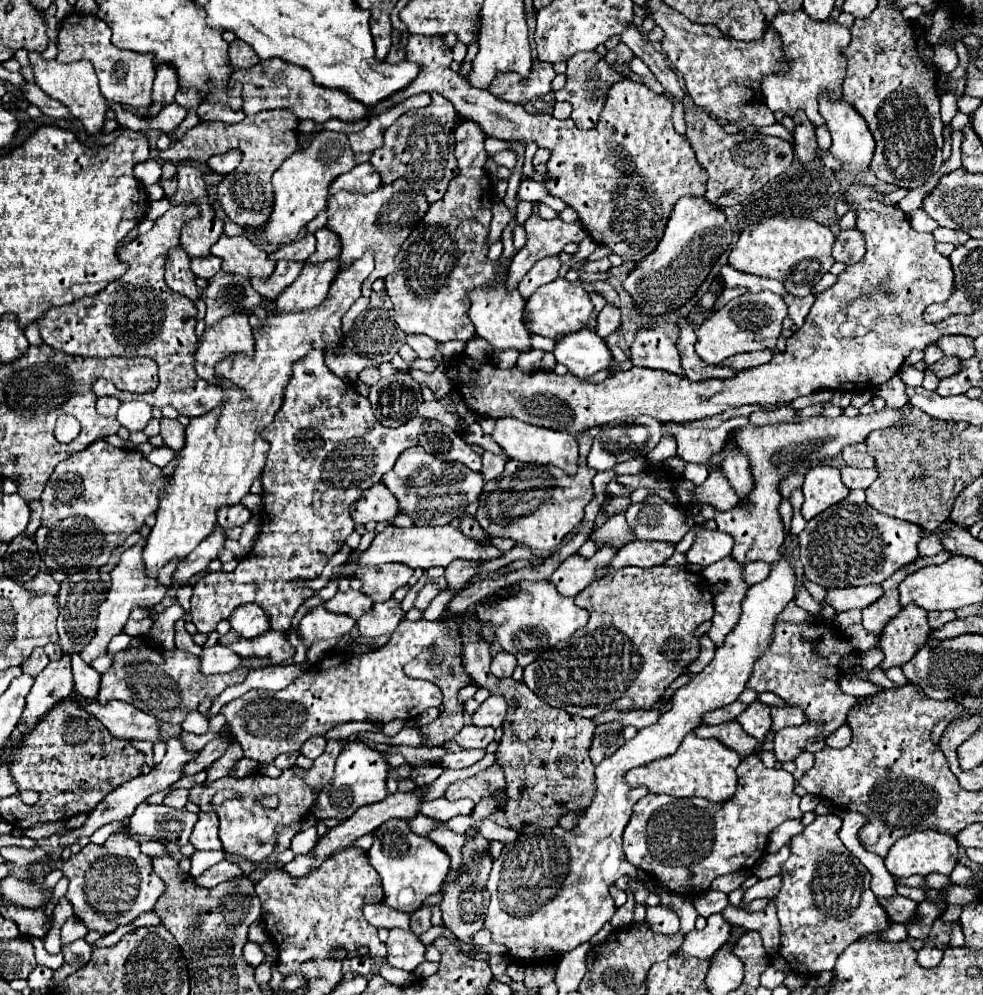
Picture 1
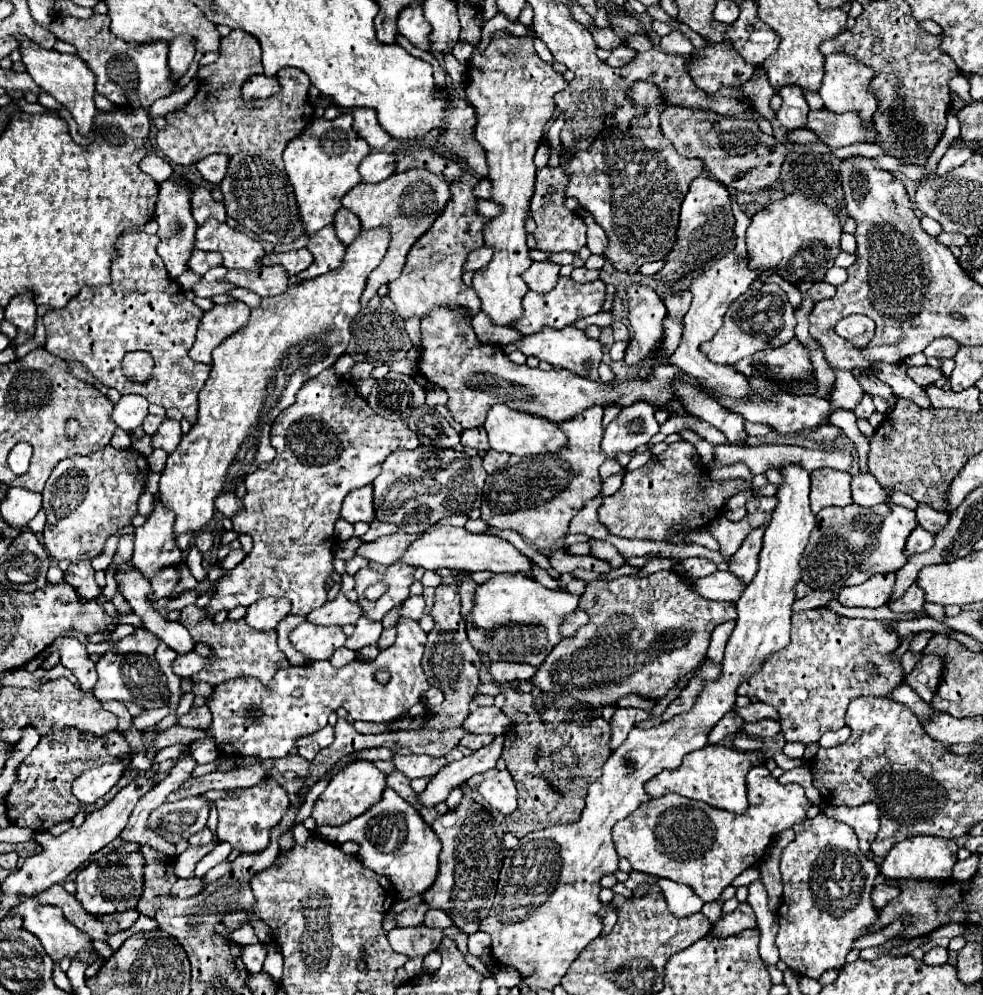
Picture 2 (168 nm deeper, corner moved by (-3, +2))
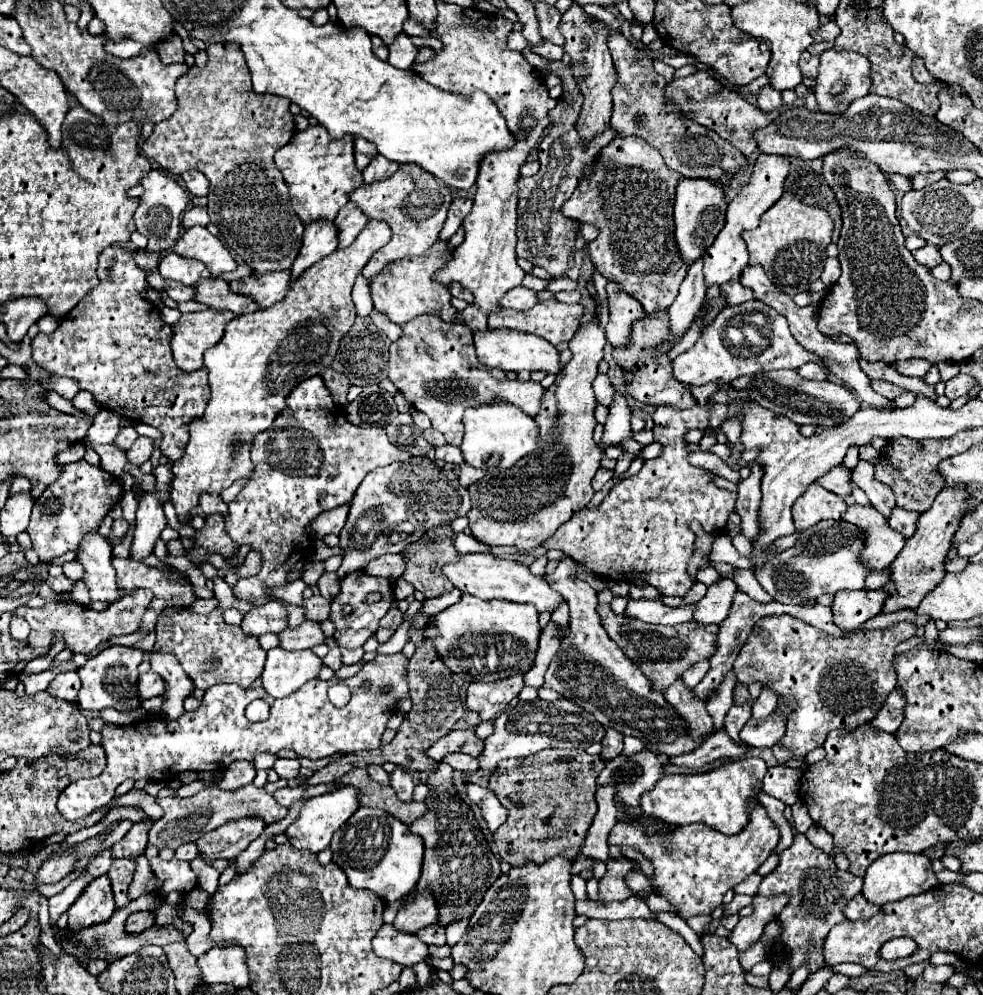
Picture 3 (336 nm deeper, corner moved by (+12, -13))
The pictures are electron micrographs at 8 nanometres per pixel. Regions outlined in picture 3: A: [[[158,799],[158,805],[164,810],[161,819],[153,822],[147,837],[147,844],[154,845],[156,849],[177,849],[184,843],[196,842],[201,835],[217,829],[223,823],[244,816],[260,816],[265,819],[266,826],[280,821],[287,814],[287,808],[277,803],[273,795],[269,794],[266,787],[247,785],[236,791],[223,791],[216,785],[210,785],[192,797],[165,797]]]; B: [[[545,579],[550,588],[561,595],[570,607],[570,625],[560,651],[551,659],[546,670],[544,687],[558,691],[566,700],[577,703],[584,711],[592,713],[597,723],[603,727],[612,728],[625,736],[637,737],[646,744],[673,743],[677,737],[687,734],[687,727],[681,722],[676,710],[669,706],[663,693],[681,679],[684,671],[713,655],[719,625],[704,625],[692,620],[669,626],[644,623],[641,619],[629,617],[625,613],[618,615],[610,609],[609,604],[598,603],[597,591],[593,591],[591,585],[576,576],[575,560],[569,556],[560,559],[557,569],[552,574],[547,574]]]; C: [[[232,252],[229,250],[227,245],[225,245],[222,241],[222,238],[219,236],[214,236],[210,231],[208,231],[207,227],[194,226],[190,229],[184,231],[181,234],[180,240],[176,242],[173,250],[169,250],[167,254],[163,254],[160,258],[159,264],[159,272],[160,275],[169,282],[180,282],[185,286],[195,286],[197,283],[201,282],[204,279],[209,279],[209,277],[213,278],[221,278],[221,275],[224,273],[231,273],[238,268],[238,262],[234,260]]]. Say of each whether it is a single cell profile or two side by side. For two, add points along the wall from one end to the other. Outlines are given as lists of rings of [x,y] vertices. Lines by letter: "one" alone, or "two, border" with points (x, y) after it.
A: one
B: two, border (598, 603), (595, 610), (609, 638), (641, 670), (651, 688), (662, 694)
C: two, border (172, 252), (176, 252), (181, 256), (196, 258), (207, 268), (211, 275)

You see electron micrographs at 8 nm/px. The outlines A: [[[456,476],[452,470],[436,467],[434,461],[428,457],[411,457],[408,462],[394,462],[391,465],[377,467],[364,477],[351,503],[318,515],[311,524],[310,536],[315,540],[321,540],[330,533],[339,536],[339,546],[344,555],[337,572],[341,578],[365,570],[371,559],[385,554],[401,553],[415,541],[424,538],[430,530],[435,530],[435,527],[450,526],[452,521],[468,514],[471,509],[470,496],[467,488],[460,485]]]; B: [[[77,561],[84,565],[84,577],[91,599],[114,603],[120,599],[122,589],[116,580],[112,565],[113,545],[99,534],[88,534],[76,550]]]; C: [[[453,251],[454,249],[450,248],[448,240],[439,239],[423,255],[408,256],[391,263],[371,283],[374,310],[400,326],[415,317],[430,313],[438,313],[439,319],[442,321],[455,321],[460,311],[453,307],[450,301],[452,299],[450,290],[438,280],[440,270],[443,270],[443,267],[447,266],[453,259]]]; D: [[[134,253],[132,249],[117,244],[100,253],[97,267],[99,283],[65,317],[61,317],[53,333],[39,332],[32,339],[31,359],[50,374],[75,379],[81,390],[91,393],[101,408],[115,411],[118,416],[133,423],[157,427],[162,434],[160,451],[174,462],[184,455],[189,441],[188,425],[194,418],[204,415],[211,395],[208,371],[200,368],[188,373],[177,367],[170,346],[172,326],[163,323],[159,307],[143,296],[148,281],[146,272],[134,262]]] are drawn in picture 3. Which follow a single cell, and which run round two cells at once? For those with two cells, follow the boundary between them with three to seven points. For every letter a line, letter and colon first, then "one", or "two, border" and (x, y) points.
A: two, border (349, 503), (348, 513), (339, 535)
B: one
C: one
D: one

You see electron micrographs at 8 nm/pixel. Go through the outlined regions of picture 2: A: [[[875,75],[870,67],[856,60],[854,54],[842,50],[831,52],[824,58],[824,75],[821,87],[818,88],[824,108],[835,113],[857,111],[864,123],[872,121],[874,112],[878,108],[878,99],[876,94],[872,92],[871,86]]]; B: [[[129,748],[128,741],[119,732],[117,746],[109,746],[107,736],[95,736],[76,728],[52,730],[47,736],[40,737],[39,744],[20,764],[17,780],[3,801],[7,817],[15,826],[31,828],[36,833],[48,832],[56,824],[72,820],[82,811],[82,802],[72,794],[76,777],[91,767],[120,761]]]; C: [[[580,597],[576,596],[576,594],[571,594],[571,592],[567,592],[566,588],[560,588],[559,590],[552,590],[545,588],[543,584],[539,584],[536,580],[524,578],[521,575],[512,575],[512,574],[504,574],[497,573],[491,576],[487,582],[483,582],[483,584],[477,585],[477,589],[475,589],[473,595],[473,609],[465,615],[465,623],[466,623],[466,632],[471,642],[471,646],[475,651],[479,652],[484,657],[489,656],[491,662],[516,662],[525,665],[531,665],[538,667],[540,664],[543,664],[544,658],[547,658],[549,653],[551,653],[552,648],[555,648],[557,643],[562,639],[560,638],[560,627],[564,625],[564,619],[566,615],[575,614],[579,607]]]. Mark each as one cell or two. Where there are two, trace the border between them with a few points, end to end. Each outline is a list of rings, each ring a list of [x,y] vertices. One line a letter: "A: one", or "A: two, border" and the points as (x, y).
A: one
B: one
C: one

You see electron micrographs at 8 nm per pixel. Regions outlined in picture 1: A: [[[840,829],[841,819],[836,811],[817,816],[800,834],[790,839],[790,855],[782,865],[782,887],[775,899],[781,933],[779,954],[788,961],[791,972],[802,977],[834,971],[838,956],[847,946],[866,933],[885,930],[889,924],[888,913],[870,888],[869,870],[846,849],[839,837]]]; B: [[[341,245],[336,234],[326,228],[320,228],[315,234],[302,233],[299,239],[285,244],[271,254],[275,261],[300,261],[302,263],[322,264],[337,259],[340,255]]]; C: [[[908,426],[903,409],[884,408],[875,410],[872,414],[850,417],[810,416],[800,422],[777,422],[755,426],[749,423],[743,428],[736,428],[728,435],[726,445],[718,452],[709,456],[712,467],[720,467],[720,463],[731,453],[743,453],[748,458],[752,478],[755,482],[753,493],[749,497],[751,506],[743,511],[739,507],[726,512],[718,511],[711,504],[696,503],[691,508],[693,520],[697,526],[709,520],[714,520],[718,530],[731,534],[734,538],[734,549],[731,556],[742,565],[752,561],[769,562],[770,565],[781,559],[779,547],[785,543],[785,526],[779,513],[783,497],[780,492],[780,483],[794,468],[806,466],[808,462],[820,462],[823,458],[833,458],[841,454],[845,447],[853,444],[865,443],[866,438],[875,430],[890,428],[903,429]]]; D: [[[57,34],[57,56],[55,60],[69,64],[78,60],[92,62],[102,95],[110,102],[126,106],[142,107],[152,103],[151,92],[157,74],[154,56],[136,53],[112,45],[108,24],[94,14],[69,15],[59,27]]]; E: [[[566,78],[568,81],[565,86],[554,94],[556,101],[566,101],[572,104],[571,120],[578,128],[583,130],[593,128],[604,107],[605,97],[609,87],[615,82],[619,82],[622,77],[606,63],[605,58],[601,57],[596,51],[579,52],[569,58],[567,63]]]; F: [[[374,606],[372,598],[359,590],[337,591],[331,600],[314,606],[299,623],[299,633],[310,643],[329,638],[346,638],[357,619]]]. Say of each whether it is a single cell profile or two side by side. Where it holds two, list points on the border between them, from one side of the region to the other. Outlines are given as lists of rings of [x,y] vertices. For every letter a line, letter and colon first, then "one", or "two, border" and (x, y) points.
A: one
B: two, border (314, 235), (315, 249), (307, 258), (307, 262)
C: one
D: one
E: one
F: two, border (326, 603), (330, 611), (347, 614), (356, 619)

